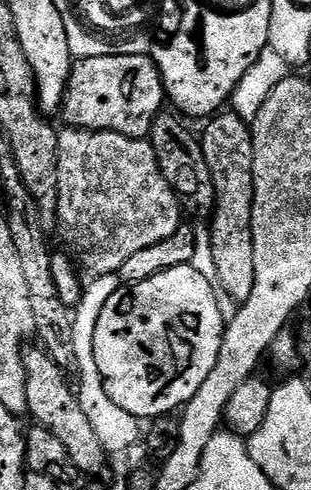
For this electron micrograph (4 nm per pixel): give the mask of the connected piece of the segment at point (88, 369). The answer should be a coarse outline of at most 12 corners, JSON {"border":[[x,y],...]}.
{"border":[[119,274],[97,275],[75,308],[78,398],[105,452],[141,438],[142,423],[107,396],[94,331]]}

